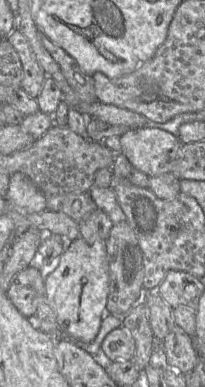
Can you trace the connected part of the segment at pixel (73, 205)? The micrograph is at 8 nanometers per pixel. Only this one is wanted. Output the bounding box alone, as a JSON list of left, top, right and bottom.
[46,192,97,224]

